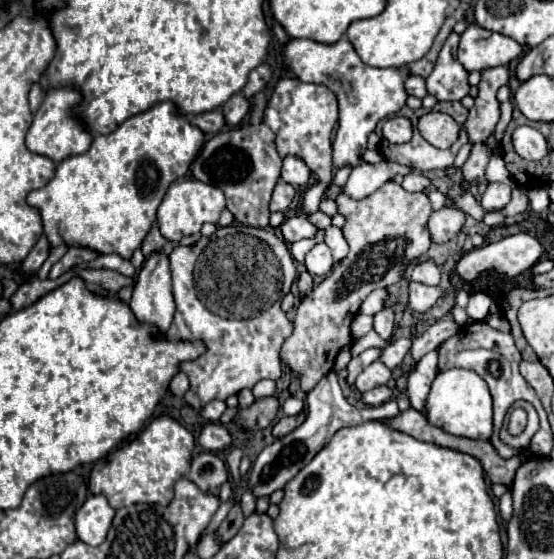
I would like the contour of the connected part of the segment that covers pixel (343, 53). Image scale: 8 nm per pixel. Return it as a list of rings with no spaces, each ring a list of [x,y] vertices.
[[[288,38],[282,46],[282,60],[288,70],[302,82],[322,82],[334,90],[340,106],[338,132],[332,142],[332,162],[336,168],[360,166],[366,150],[368,134],[376,128],[380,118],[396,114],[406,104],[406,90],[402,82],[408,78],[406,68],[374,68],[364,64],[354,46],[342,38],[336,44],[318,44],[314,40]]]

